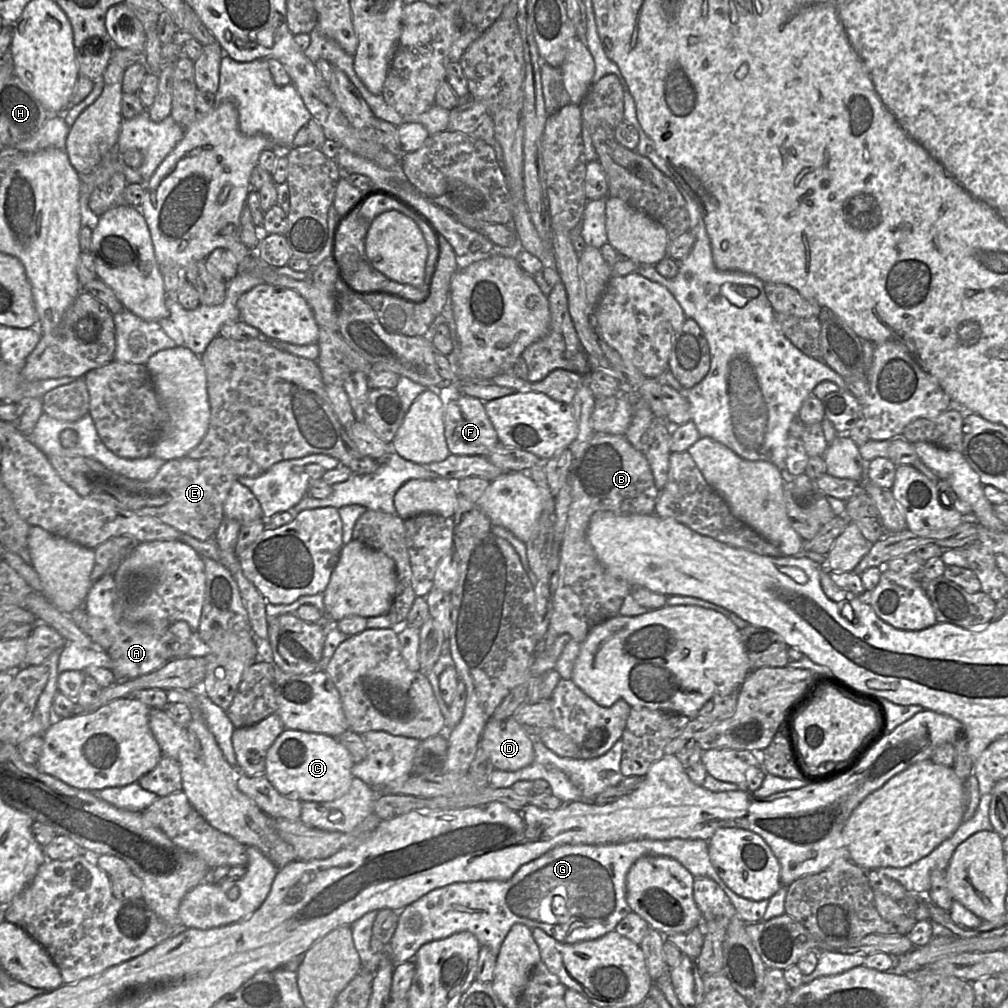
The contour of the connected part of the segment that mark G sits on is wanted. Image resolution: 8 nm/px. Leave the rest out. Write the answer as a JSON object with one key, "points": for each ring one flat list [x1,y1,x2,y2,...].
{"points":[[681,838,669,840,638,839,600,845,564,844,522,865,514,875,506,881,482,880,455,882,431,890,398,912,396,930,384,950,379,953,373,952,370,947,372,928,377,911,367,912,349,925,352,931,354,946,359,955,361,964,369,965,370,969,376,969,379,968,381,962,387,957,392,960,394,965,402,964,403,962,413,959,414,955,423,944,447,938,461,931,468,931,474,934,481,946,487,946,492,953,497,956,509,930,517,923,524,924,530,929,540,928,555,940,566,944,600,938,606,933,614,931,616,925,627,916,627,914,632,912,626,899,626,876,631,866,639,858,647,855,673,858,683,865,693,877,707,877,714,880,729,898,736,910,736,915,743,921,746,923,753,923,762,920,769,900,748,900,732,892,718,877,718,874,712,866,708,855,706,840]]}

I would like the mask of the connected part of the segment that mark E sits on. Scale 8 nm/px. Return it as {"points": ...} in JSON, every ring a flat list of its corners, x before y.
{"points":[[86,457,48,458,60,478,83,497,140,515,148,515,200,541,213,539,224,517,223,507,237,477,216,458,178,458,166,463,149,480,133,480]]}

